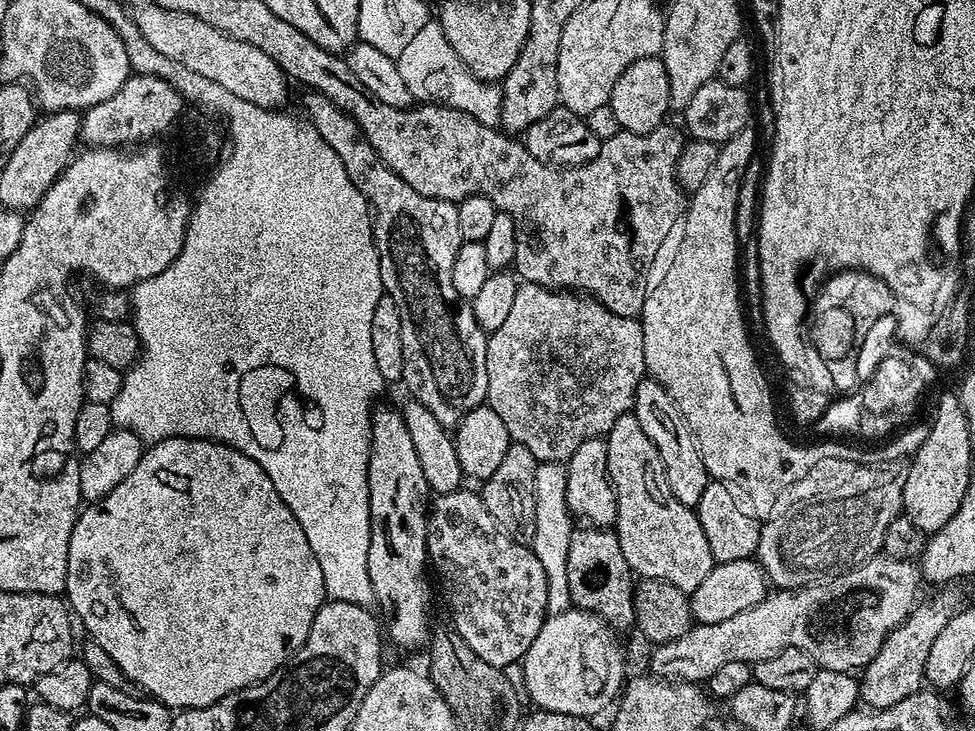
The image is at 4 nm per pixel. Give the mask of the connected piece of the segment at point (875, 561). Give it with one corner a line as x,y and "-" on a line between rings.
877,554
854,570
842,574
823,584
812,584
808,588
785,588
773,591
764,597
758,606
734,614
734,618
725,618
717,624
696,624
682,638
674,642
655,645
652,651
651,675
656,678
675,678
686,684
707,682
710,674
718,670
725,662
746,662
757,664
760,660
774,658
782,650
802,650
820,668
855,673
872,661
874,654
882,650
886,638
912,612
918,603
916,591
922,585
922,577
917,565
910,560
890,558

